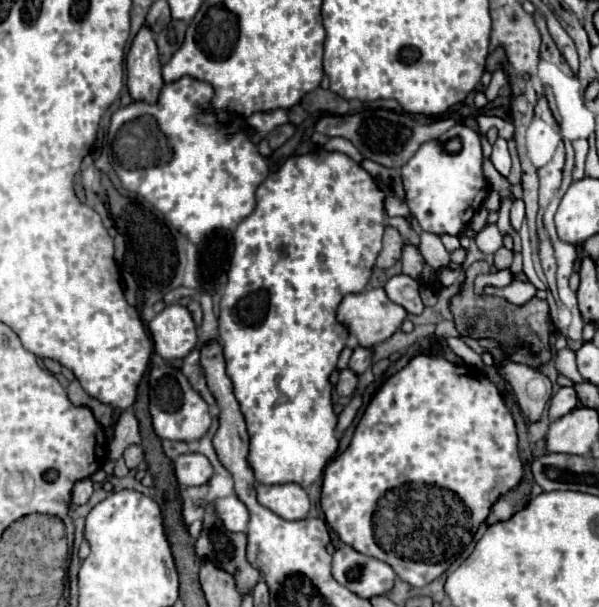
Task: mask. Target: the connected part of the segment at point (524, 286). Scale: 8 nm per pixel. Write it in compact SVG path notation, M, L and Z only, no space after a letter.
M518 277L512 279L512 283L504 289L498 289L498 287L486 287L486 293L490 295L500 295L504 299L508 299L510 303L514 305L524 305L526 301L530 301L534 295L536 295L536 287L528 281L520 281Z

